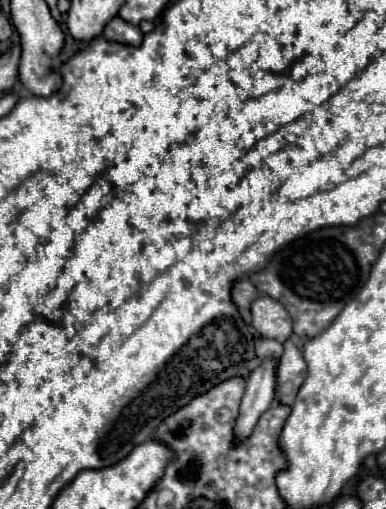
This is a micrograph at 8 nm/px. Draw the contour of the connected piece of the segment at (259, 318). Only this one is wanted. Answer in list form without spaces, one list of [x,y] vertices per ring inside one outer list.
[[[260,295],[252,303],[252,325],[260,337],[284,343],[292,335],[292,319],[288,311],[268,295]]]

